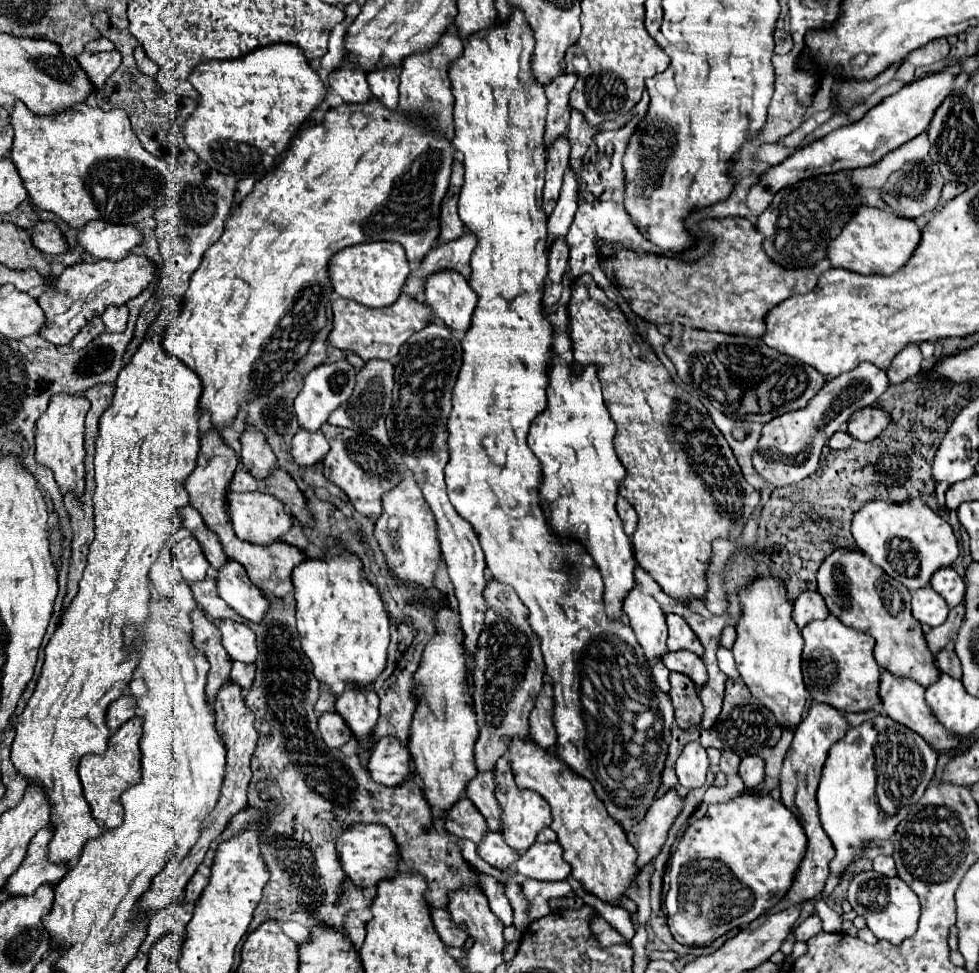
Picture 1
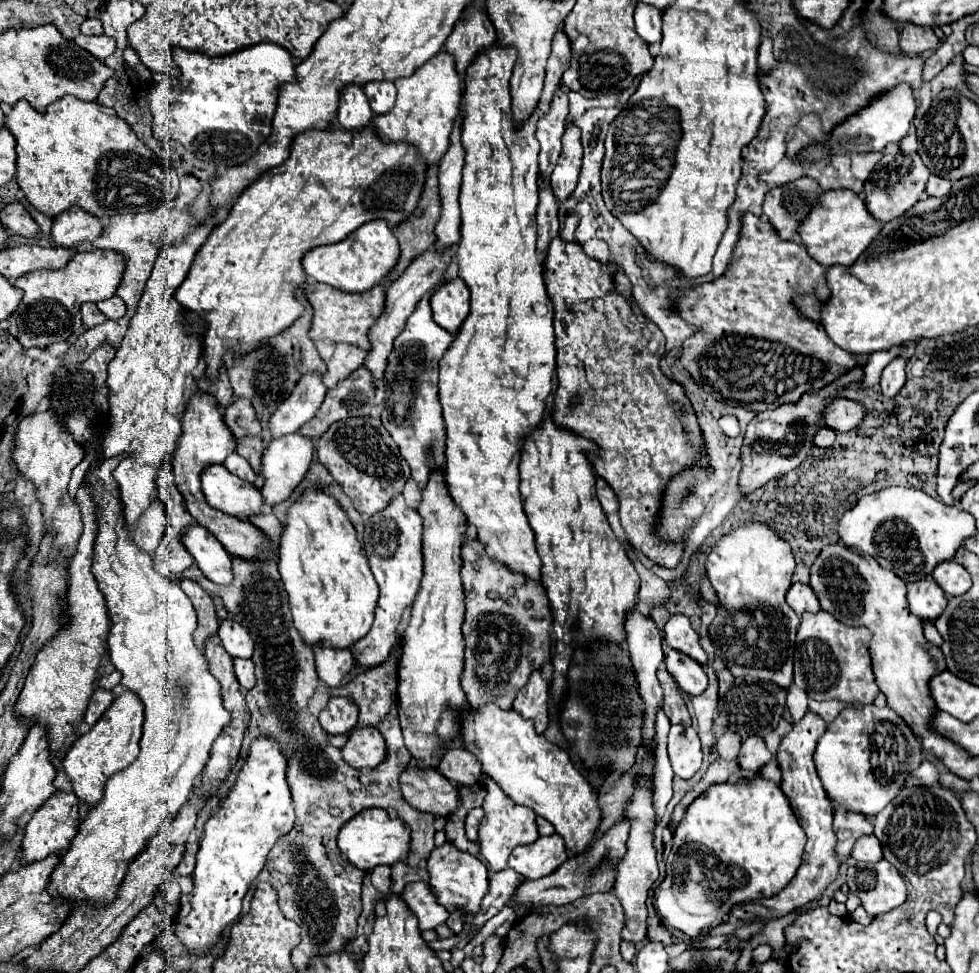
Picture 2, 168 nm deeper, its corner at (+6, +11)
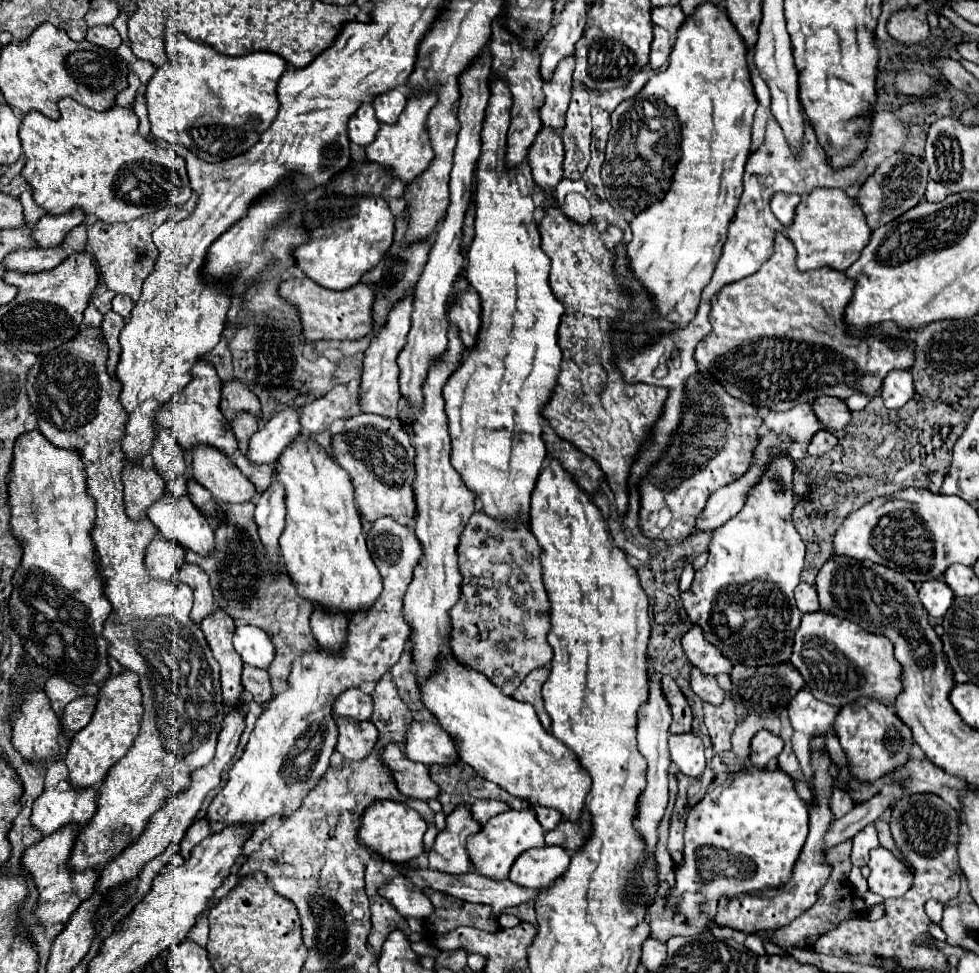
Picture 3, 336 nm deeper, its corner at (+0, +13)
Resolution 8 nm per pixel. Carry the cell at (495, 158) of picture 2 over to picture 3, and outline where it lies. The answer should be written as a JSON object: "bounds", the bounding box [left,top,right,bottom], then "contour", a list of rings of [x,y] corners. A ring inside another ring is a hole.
{"bounds":[444,80,564,524],"contour":[[[496,80],[490,84],[490,102],[486,108],[486,120],[484,120],[484,130],[482,130],[482,154],[478,158],[478,168],[476,168],[476,192],[474,192],[474,202],[476,202],[476,236],[470,244],[470,252],[468,252],[468,266],[466,266],[466,278],[470,282],[470,286],[480,294],[482,300],[482,328],[478,334],[478,344],[474,350],[466,352],[462,358],[460,368],[448,378],[446,386],[444,386],[444,400],[446,400],[446,414],[448,414],[448,434],[452,438],[452,466],[456,468],[456,472],[462,476],[462,480],[466,482],[466,486],[470,490],[474,490],[478,494],[478,498],[482,500],[482,510],[494,518],[500,520],[510,520],[516,518],[516,524],[522,524],[528,520],[528,506],[530,506],[530,494],[536,486],[536,478],[540,474],[540,466],[542,460],[546,458],[546,446],[542,440],[542,408],[546,406],[554,386],[556,386],[556,378],[560,372],[560,360],[562,360],[562,352],[558,348],[558,324],[560,324],[560,316],[564,314],[562,304],[554,298],[550,286],[548,286],[548,272],[550,272],[550,258],[542,252],[540,248],[540,232],[538,232],[538,224],[534,220],[534,202],[532,202],[532,194],[534,194],[534,180],[532,180],[532,172],[528,162],[524,160],[520,166],[514,168],[506,168],[504,164],[504,152],[506,152],[506,132],[510,126],[510,106],[512,106],[512,98],[510,98],[510,90],[508,84],[502,80]]]}

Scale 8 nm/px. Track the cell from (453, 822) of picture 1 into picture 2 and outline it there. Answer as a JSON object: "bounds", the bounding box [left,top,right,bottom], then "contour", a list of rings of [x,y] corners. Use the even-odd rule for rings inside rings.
{"bounds":[400,766,460,818],"contour":[[[412,766],[400,776],[400,784],[406,802],[422,812],[446,818],[460,806],[458,788],[440,776],[438,770],[418,770]]]}

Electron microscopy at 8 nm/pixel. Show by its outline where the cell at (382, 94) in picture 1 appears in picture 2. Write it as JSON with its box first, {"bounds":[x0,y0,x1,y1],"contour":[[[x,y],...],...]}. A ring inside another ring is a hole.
{"bounds":[364,80,396,114],"contour":[[[388,80],[366,84],[364,94],[368,96],[368,102],[370,102],[370,106],[376,114],[388,112],[394,106],[394,100],[396,100],[394,82],[388,82]]]}

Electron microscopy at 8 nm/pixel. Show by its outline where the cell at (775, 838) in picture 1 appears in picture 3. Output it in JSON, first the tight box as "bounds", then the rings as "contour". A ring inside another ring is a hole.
{"bounds":[670,730,808,922],"contour":[[[760,730],[752,738],[750,760],[756,768],[746,768],[732,776],[730,784],[718,794],[706,794],[688,814],[686,836],[684,836],[684,862],[676,868],[676,886],[670,890],[674,910],[686,916],[686,922],[698,914],[712,910],[720,896],[736,896],[754,890],[772,890],[788,882],[794,862],[808,836],[808,814],[806,802],[796,794],[794,780],[782,770],[762,770],[770,758],[776,758],[784,748],[784,742],[768,732]]]}

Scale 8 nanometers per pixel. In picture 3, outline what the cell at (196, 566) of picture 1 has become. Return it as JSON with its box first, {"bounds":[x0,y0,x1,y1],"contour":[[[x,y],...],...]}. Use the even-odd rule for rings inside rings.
{"bounds":[144,540,184,580],"contour":[[[152,540],[146,548],[144,564],[154,580],[170,580],[184,562],[184,550],[170,540]]]}

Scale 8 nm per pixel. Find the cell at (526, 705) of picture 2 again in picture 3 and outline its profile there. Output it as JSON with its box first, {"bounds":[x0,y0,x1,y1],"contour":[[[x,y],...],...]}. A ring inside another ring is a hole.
{"bounds":[512,668,550,732],"contour":[[[538,668],[534,672],[530,672],[522,684],[516,688],[516,692],[512,694],[516,700],[520,702],[528,702],[536,708],[536,714],[544,726],[546,732],[550,732],[550,716],[546,714],[546,708],[544,708],[544,700],[542,700],[542,686],[546,682],[546,678],[550,676],[550,670],[548,668]]]}

